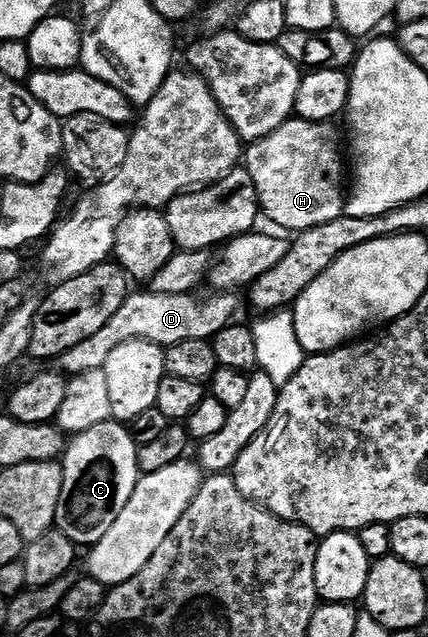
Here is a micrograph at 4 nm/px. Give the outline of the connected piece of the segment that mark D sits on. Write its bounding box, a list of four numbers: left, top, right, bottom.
[56,290,240,376]

